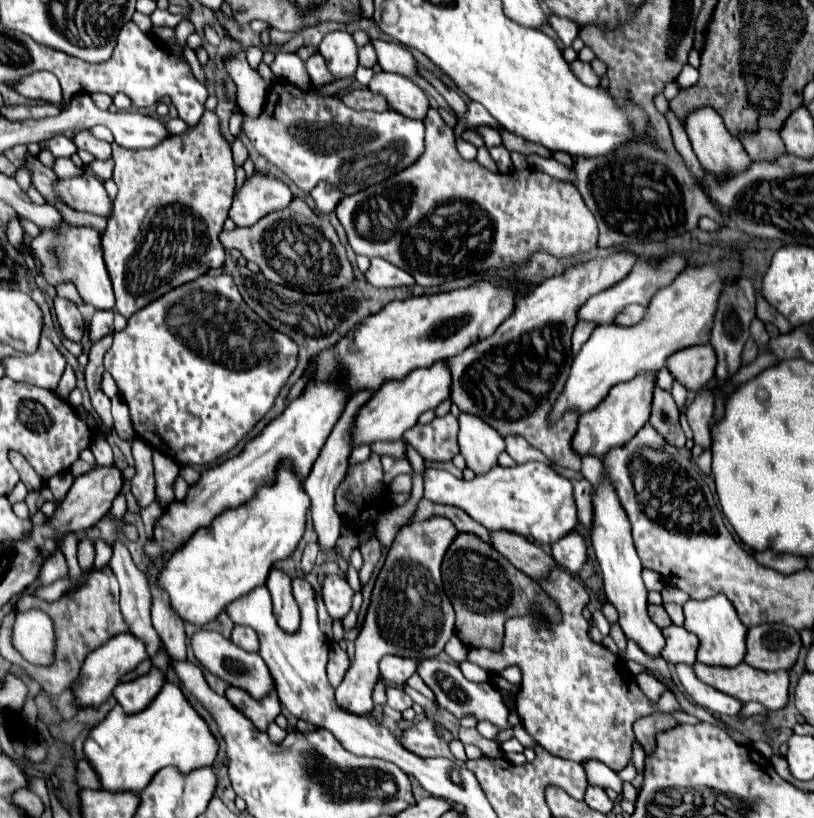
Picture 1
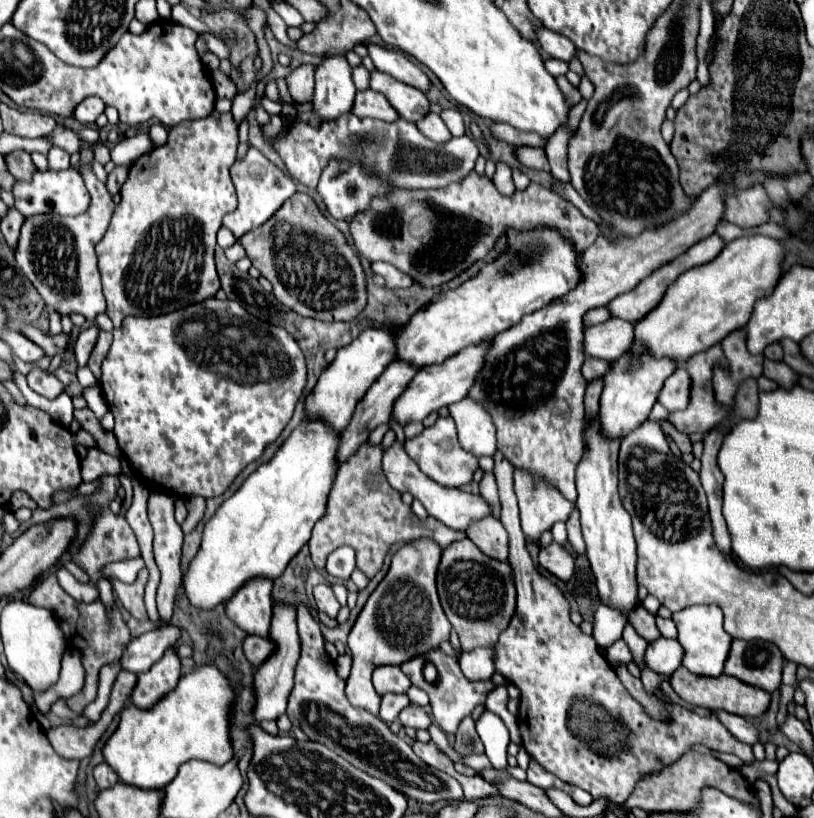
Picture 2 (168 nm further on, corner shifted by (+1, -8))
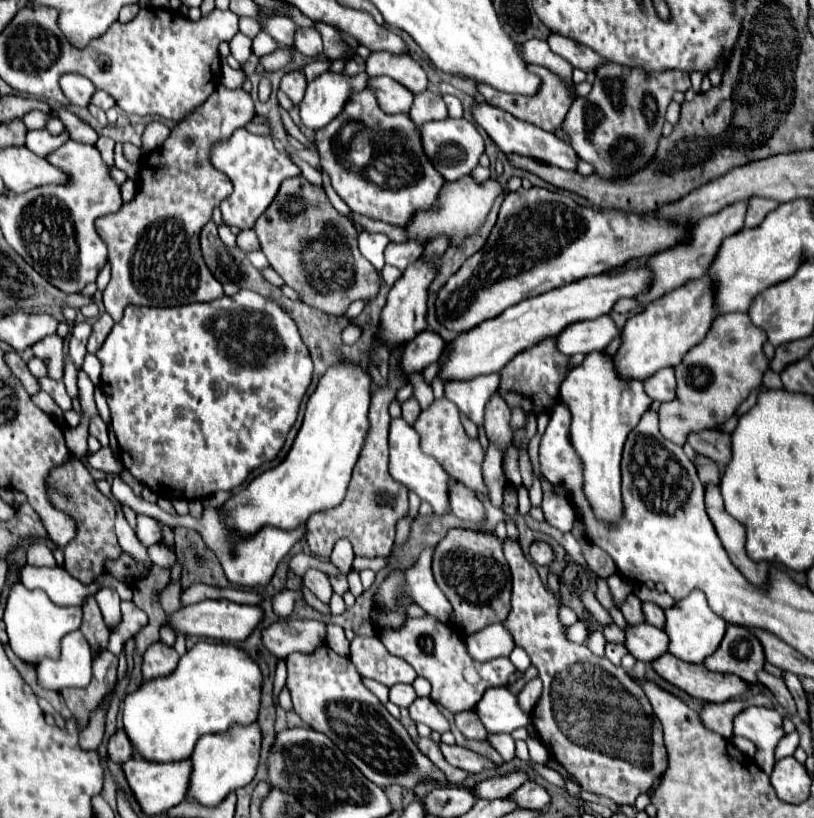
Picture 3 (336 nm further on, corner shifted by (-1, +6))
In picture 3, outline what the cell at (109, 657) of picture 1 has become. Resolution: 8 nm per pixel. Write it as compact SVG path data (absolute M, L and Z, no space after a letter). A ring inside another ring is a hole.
M225 598L203 600L199 604L185 606L185 608L177 610L173 616L167 618L167 624L171 624L175 632L207 636L207 638L215 638L215 640L223 640L223 642L241 642L241 640L245 640L261 622L263 622L263 608L261 606L237 604L237 602L225 600Z

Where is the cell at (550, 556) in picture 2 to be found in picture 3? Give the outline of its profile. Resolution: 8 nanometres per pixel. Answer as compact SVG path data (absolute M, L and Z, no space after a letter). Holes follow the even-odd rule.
M533 542L533 544L529 546L529 554L531 554L533 562L539 564L539 566L549 566L549 564L555 560L553 550L551 550L545 542Z

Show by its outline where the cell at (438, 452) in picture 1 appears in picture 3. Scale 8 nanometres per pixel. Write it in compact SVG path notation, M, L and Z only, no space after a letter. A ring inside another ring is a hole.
M447 398L435 400L433 406L429 406L427 410L421 412L421 416L413 424L413 428L421 436L423 452L433 456L451 474L453 480L465 484L473 492L481 492L485 496L489 494L489 490L487 490L487 486L483 482L483 472L481 472L485 452L483 452L479 440L467 436L463 424L461 424L461 418L459 418L459 410L457 410L457 406L453 406L453 402L449 402Z

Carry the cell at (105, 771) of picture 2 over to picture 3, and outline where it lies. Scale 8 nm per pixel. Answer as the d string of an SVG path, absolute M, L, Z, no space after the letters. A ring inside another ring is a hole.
M119 728L109 740L109 760L123 764L127 758L131 758L131 754L133 754L133 744L129 742L125 730Z

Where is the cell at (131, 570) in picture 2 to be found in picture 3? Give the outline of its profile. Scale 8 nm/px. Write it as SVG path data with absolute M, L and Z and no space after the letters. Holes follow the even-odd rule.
M153 544L147 548L147 552L149 552L149 558L153 560L153 564L163 568L173 568L173 564L175 564L175 552L167 544Z

